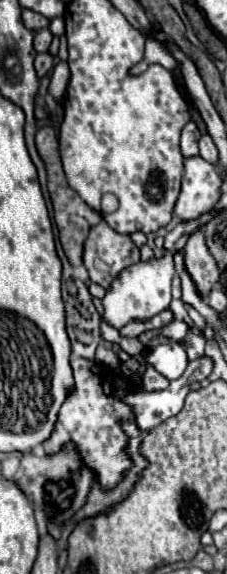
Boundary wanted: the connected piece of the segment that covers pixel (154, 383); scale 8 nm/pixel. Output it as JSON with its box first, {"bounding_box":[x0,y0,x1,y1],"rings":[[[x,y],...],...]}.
{"bounding_box":[141,365,169,393],"rings":[[[147,365],[143,377],[141,377],[141,391],[145,393],[153,393],[153,391],[161,391],[161,389],[167,389],[169,385],[169,379],[163,377],[153,365]]]}

